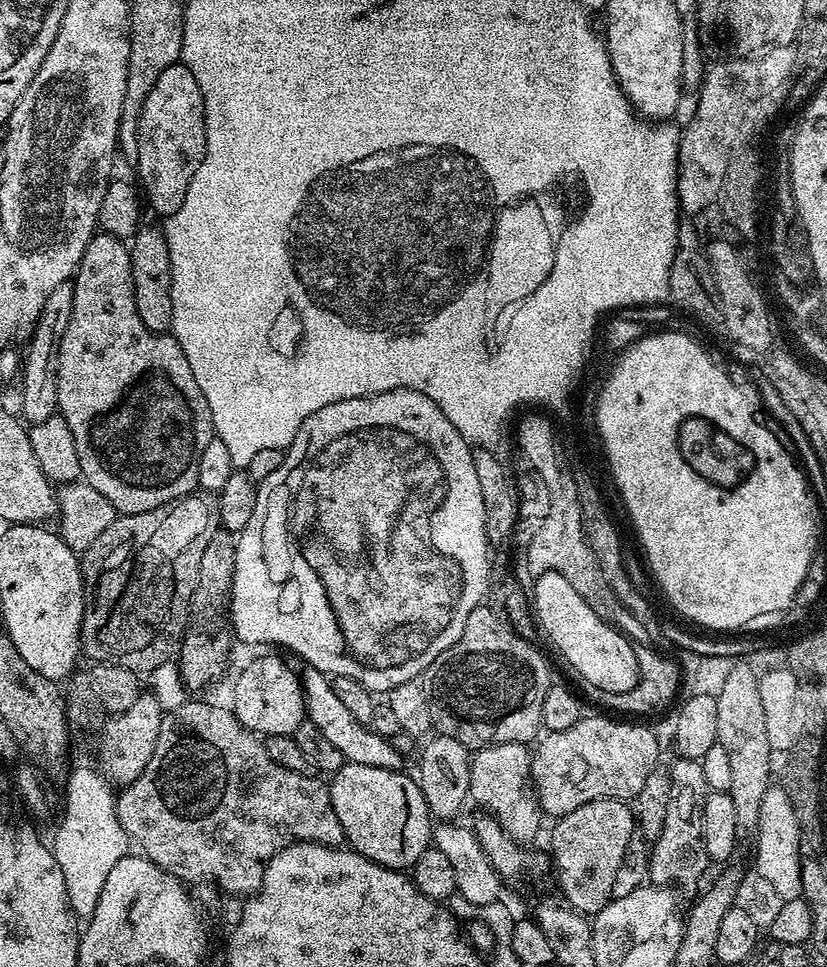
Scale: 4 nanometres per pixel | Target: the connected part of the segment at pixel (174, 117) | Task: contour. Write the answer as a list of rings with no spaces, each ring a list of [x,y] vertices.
[[[177,62],[154,82],[138,118],[138,158],[134,166],[140,174],[138,184],[147,207],[149,204],[160,218],[174,214],[182,206],[190,178],[194,178],[194,170],[198,170],[205,154],[204,95],[194,82],[194,74],[183,62]]]

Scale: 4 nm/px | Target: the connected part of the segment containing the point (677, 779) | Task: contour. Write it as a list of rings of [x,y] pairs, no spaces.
[[[676,758],[673,761],[670,764],[672,801],[670,811],[666,813],[666,826],[662,826],[662,834],[654,838],[650,848],[650,876],[661,886],[671,882],[680,889],[698,883],[704,871],[710,867],[706,846],[702,842],[702,806],[706,806],[710,789],[706,786],[706,777],[702,775],[702,766],[698,760]]]

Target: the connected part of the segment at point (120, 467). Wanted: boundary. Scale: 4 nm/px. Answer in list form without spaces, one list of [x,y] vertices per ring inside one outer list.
[[[101,231],[93,235],[92,240],[86,246],[82,254],[82,262],[76,268],[76,275],[72,280],[74,290],[74,310],[70,314],[70,322],[60,339],[58,350],[58,402],[56,407],[59,415],[70,426],[74,434],[74,446],[78,450],[78,462],[83,483],[94,486],[106,502],[115,506],[117,513],[125,516],[153,512],[156,508],[164,508],[188,495],[197,487],[198,458],[202,458],[202,450],[206,450],[206,442],[214,439],[212,427],[212,415],[210,406],[198,390],[198,382],[194,378],[194,370],[190,370],[190,362],[186,362],[186,354],[182,354],[182,346],[178,346],[175,336],[162,332],[151,332],[146,326],[142,326],[142,318],[138,318],[138,306],[134,306],[134,278],[130,266],[129,245],[119,236],[112,236],[109,232]]]

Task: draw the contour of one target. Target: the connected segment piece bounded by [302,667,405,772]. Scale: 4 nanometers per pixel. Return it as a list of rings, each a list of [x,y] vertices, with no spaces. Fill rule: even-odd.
[[[305,667],[302,672],[302,683],[304,686],[304,710],[306,718],[322,730],[322,738],[339,750],[349,764],[358,766],[378,766],[386,770],[401,771],[405,767],[404,756],[395,748],[393,741],[387,736],[378,734],[368,725],[358,722],[350,709],[334,694],[331,679],[325,673],[316,668]]]

